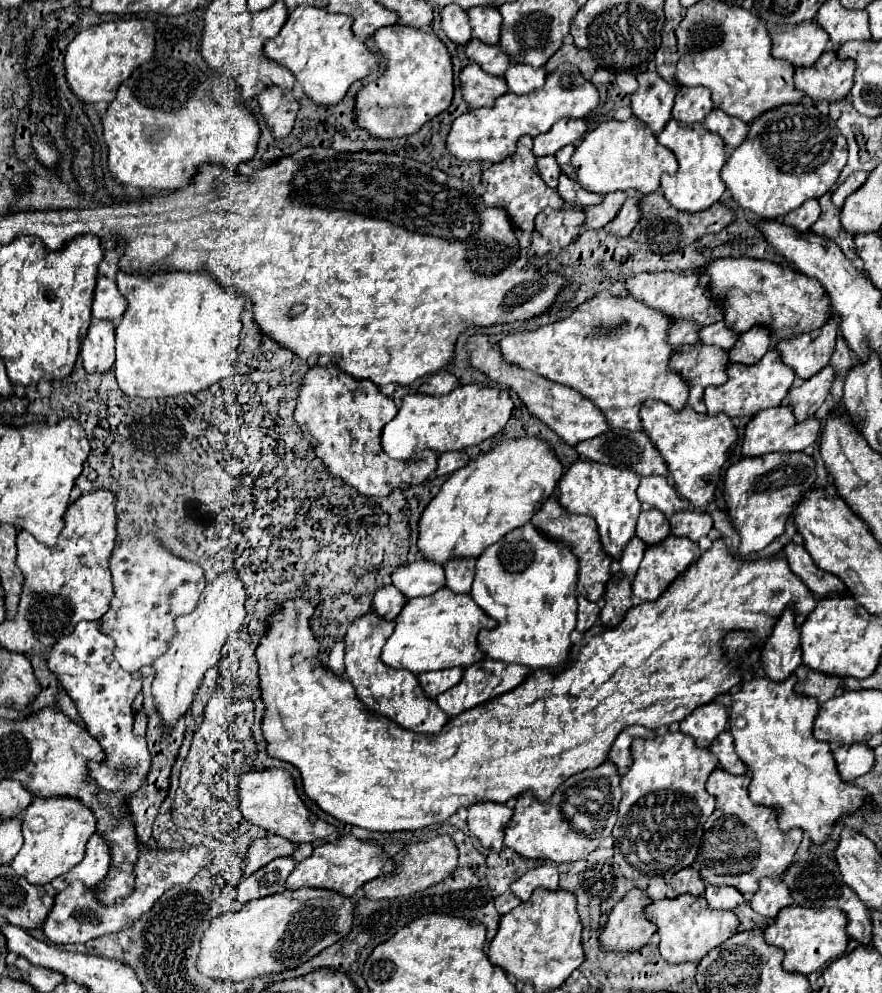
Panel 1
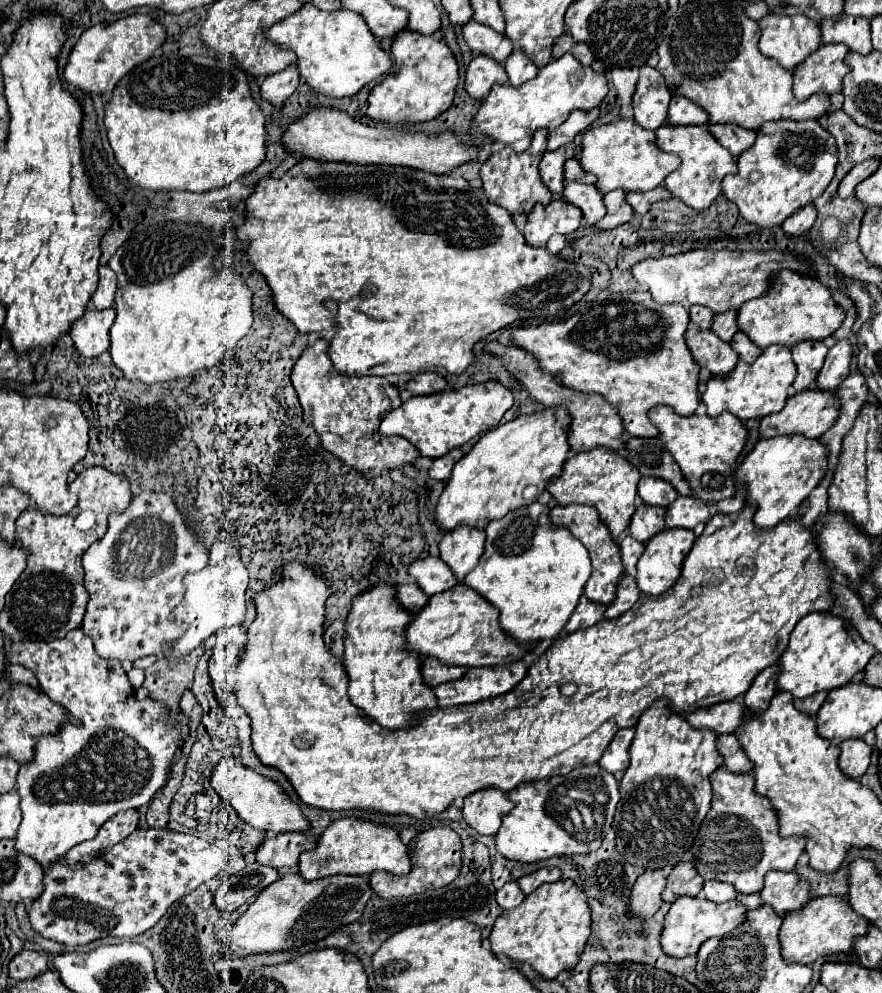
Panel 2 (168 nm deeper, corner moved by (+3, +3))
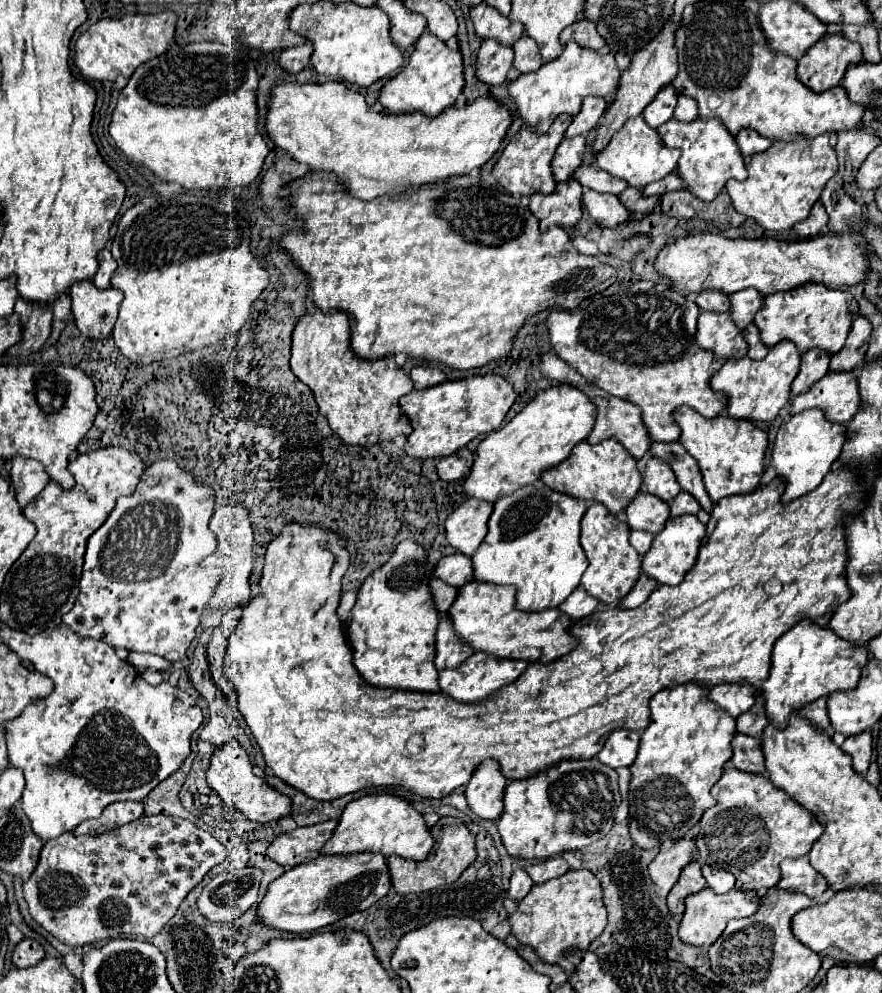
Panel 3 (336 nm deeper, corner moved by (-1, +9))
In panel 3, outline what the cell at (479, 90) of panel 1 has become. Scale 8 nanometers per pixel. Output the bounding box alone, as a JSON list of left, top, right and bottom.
[477,39,513,85]

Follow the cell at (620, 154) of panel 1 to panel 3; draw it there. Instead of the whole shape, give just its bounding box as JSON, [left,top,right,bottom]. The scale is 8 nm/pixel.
[593,117,681,189]

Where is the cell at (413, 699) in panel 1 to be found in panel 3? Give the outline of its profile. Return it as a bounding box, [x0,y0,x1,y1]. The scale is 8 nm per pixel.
[347,539,473,693]

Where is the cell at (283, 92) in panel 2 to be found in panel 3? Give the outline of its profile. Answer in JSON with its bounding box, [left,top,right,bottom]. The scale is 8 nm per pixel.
[279,41,313,75]

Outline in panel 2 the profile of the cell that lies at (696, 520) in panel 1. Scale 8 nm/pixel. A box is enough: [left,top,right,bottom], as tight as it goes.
[665,497,709,529]

